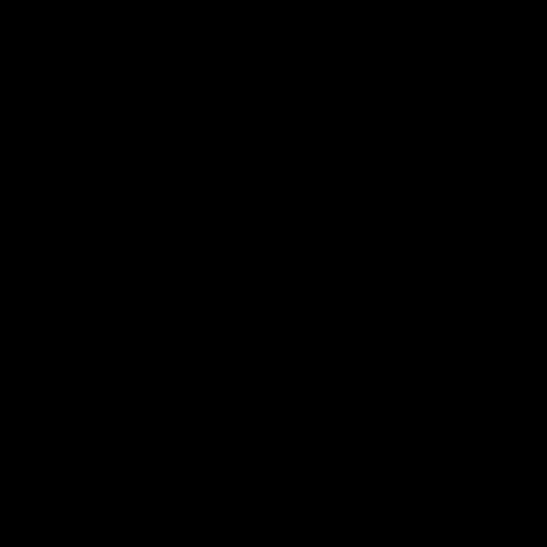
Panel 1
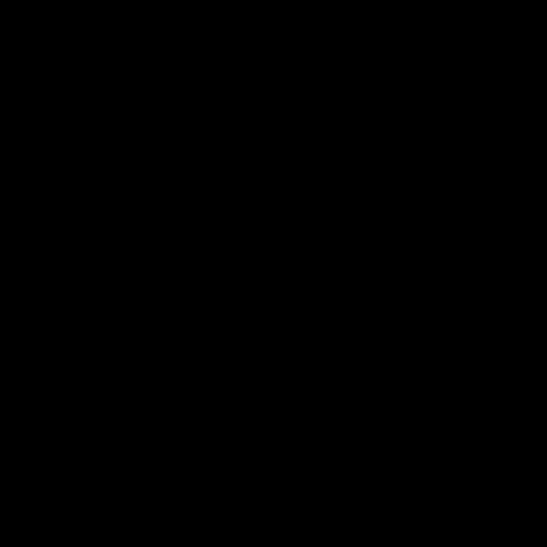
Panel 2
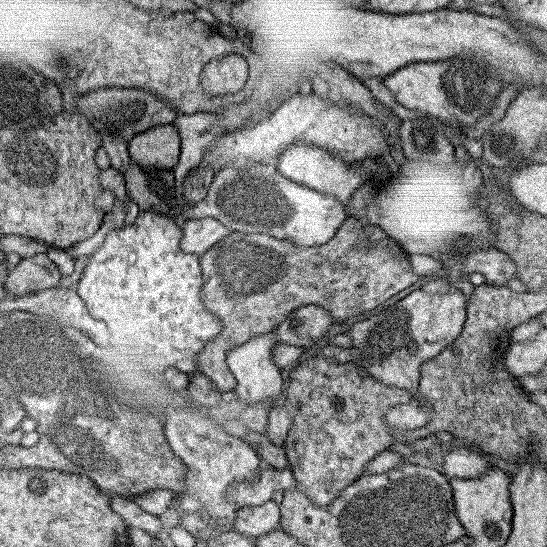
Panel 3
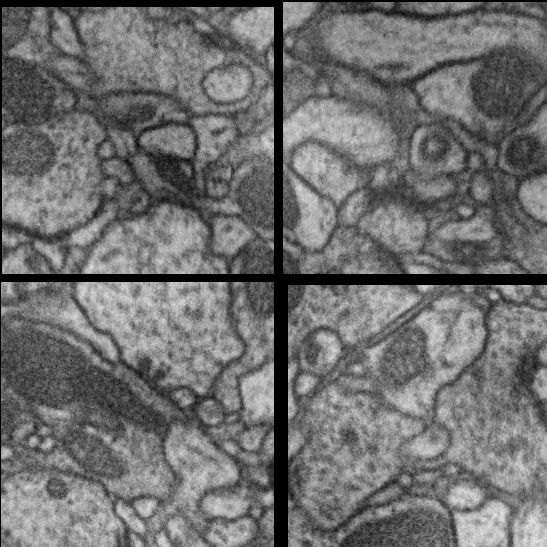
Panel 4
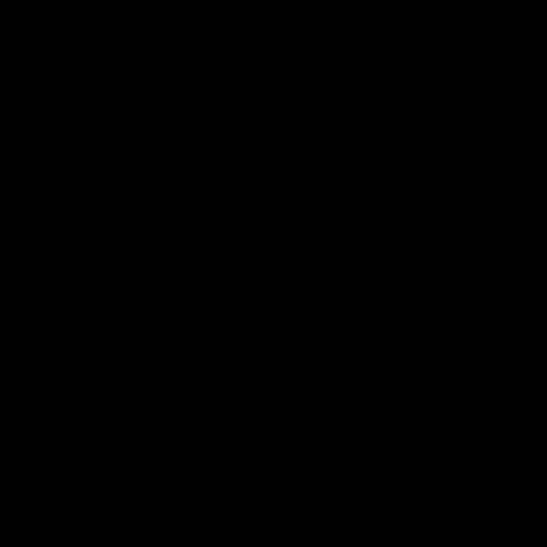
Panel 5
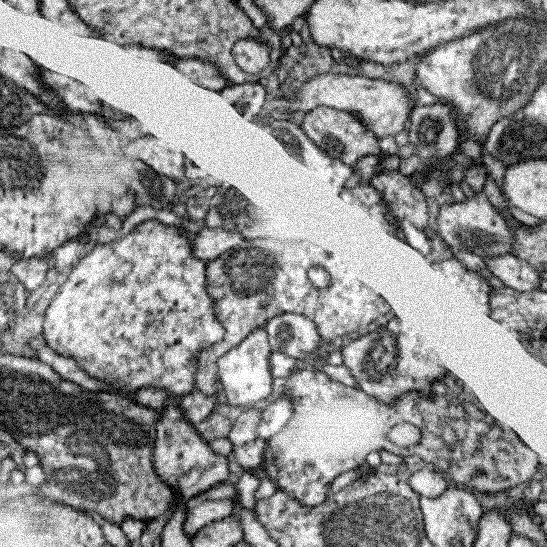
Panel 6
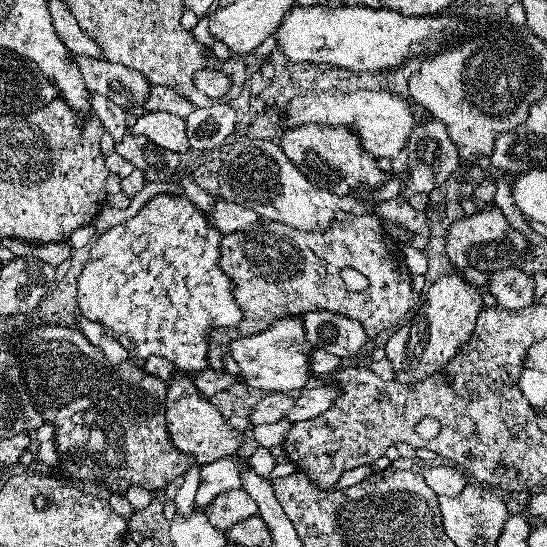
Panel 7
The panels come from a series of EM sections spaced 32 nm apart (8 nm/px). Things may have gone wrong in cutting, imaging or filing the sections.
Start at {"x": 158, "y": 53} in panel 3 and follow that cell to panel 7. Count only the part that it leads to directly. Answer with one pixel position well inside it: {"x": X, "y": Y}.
{"x": 145, "y": 33}

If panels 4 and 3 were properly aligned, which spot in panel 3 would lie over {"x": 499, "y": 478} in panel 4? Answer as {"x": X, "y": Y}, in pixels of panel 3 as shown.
{"x": 492, "y": 446}

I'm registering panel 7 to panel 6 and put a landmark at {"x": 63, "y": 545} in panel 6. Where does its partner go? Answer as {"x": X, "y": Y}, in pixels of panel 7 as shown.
{"x": 67, "y": 522}

